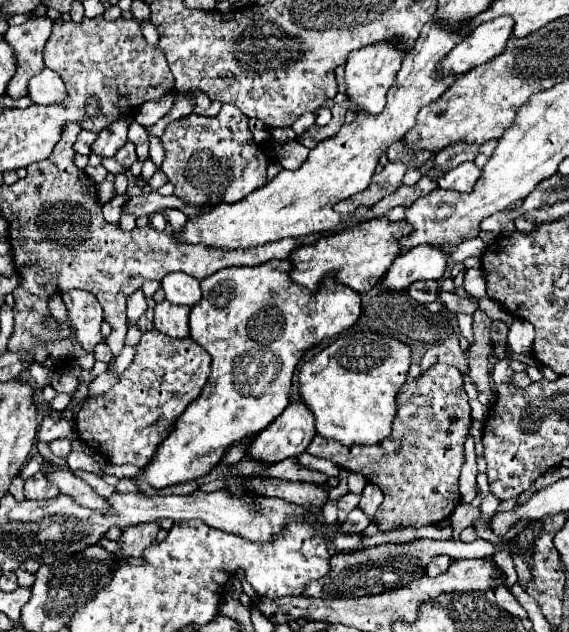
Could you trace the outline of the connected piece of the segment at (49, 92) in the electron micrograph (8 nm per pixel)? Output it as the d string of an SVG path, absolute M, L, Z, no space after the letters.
M43 68L37 76L33 76L27 90L29 90L29 98L35 104L61 102L61 98L65 96L65 86L63 86L59 74L49 68Z

